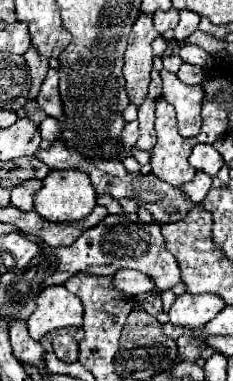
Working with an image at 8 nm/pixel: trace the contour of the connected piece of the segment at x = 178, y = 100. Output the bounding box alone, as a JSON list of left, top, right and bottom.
[161,70,203,138]

